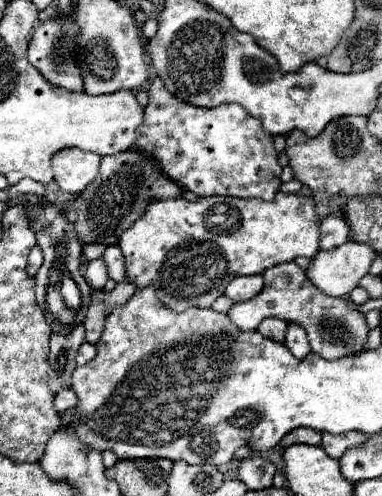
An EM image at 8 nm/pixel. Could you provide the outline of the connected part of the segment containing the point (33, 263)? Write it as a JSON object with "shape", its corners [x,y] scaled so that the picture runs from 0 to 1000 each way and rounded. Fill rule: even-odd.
{"shape":[[[89,494],[84,506],[79,506],[79,514],[73,514],[73,538],[68,538],[68,550],[89,558],[105,534],[110,534],[110,506],[105,506],[105,498]]]}

